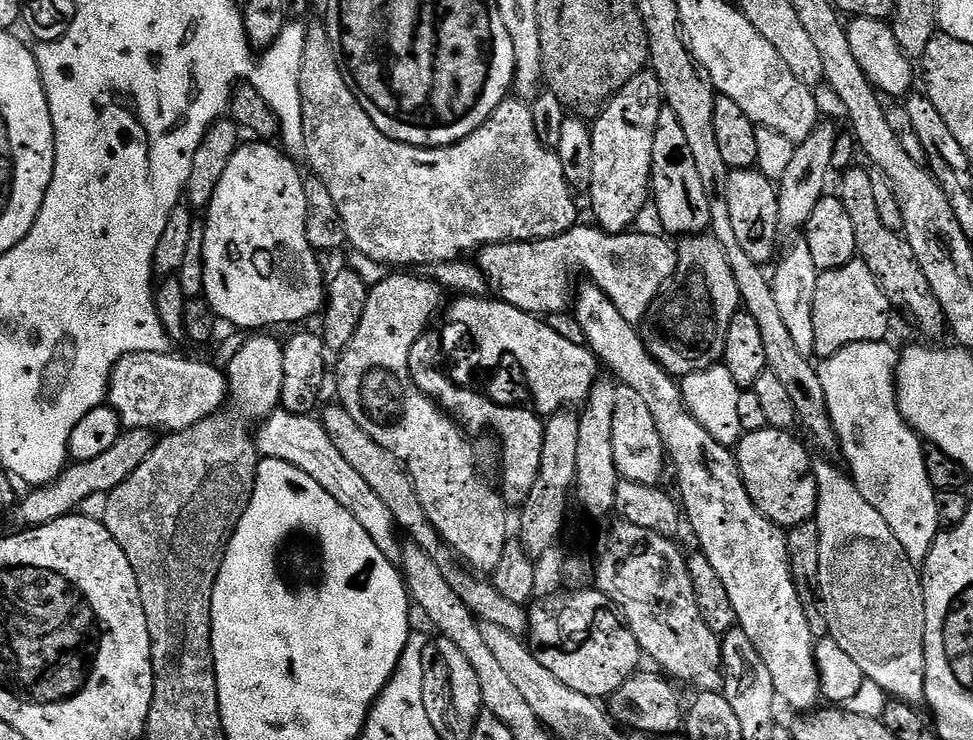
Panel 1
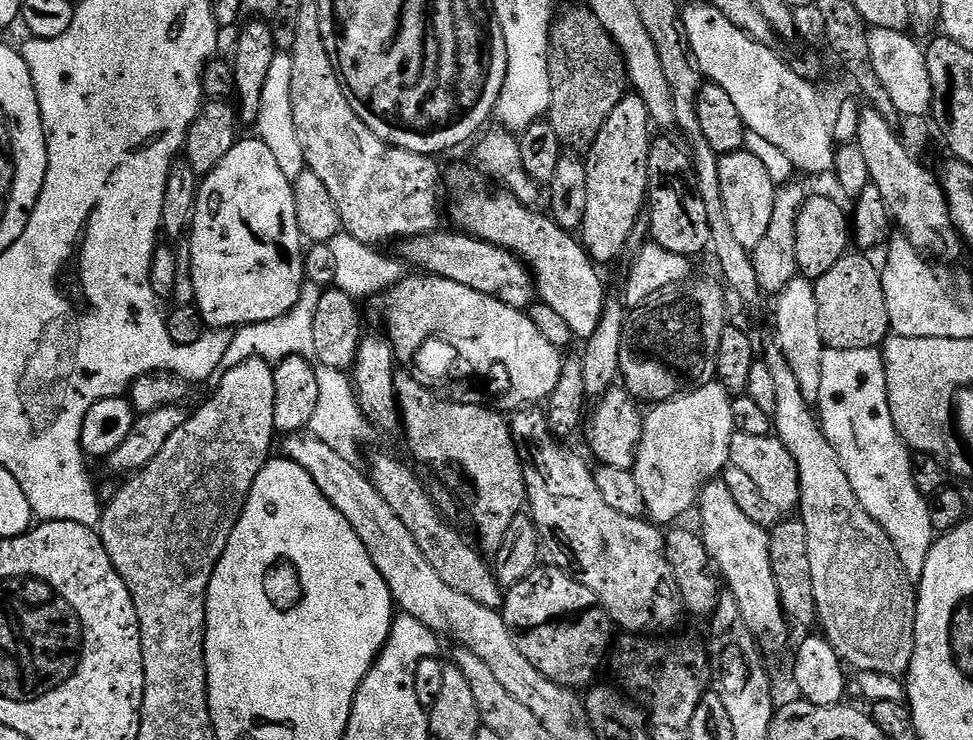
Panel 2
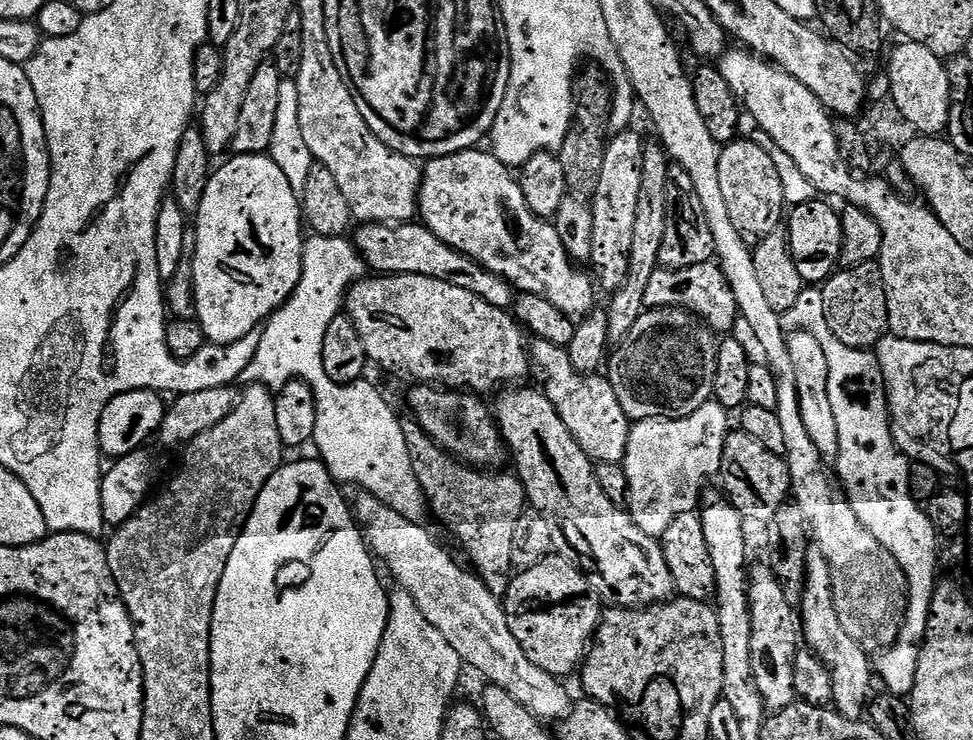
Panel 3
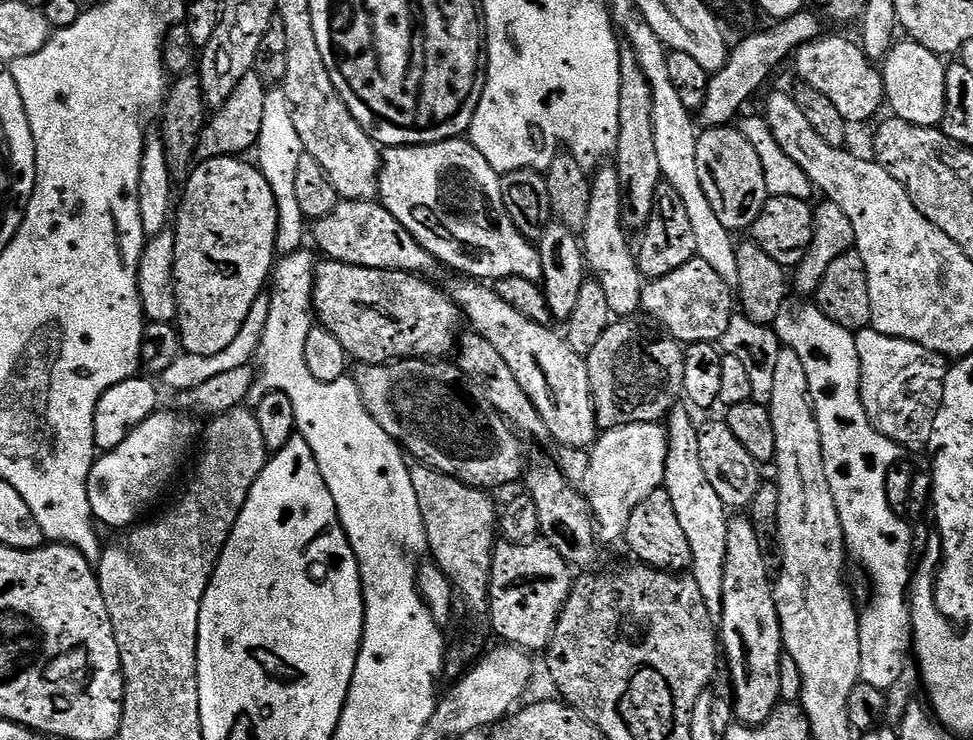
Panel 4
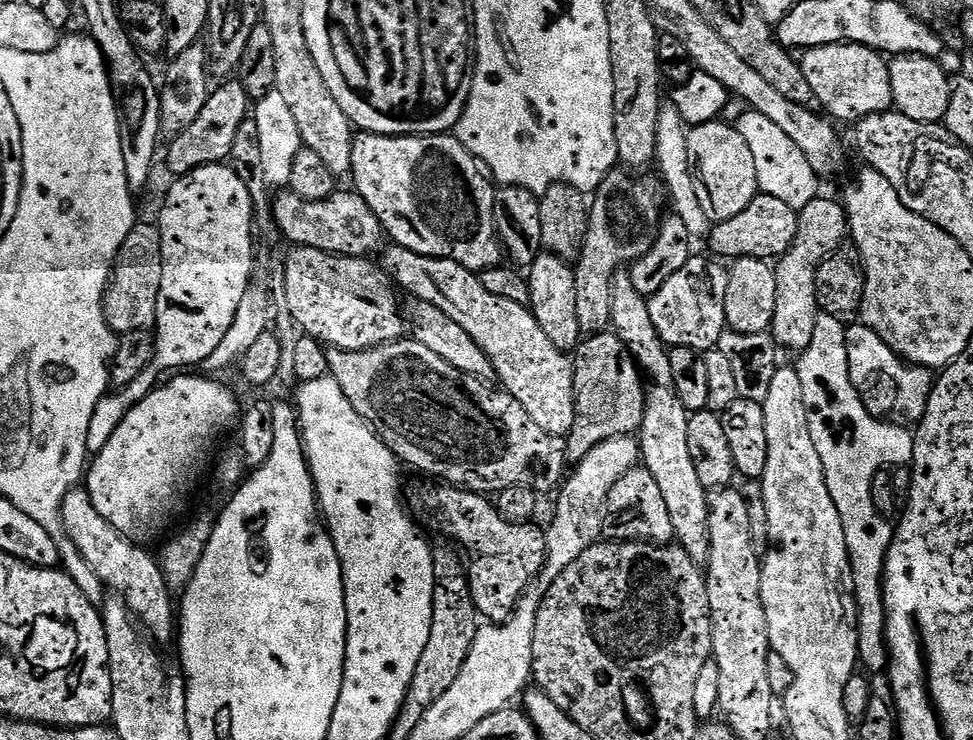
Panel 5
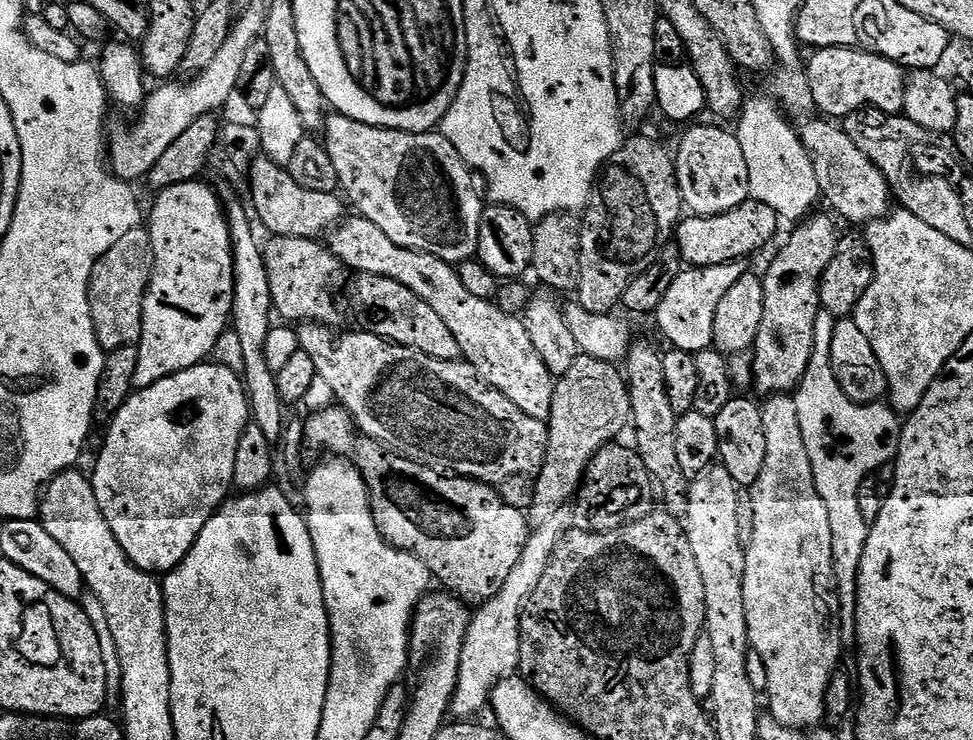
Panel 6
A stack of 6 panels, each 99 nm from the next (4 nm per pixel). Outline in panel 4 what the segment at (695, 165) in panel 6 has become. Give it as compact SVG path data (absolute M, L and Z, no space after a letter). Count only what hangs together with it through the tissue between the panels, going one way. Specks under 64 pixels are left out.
M739 127L704 128L696 137L696 157L702 190L706 190L706 198L710 198L714 214L718 214L718 222L733 234L739 234L743 228L744 231L751 229L769 198L766 174L762 174L762 161L754 146L746 142Z

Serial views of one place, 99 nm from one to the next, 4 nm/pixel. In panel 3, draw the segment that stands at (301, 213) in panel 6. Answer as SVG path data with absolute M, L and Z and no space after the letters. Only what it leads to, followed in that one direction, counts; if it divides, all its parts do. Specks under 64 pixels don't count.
M364 222L354 235L354 243L362 253L365 265L372 264L377 273L391 274L409 272L422 274L430 278L438 278L450 282L454 286L462 286L462 290L470 290L470 294L478 294L490 306L511 309L514 304L514 292L503 276L495 276L488 268L483 268L477 260L454 250L442 238L438 238L420 222Z

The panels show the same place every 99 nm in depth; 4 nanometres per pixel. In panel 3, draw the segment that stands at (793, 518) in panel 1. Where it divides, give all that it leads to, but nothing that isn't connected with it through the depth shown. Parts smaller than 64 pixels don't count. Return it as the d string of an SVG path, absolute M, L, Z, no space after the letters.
M739 430L732 431L723 437L718 448L720 480L724 483L723 491L726 493L727 499L741 510L772 507L775 509L777 506L783 505L789 499L792 483L788 473L787 459L766 450L766 446L762 446L762 442L750 438L750 434Z

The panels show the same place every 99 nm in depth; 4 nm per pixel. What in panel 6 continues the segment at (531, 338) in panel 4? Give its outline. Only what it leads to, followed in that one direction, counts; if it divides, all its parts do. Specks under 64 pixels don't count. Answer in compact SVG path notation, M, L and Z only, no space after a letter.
M359 214L353 217L353 220L345 219L339 226L333 228L326 240L327 247L331 248L333 254L340 259L341 265L345 269L353 268L353 273L390 278L394 282L402 282L406 290L414 290L414 294L418 294L418 298L422 298L422 302L426 302L426 306L431 306L442 317L442 322L446 322L450 334L454 334L454 339L458 341L461 357L478 370L478 374L486 383L506 394L506 398L510 398L510 402L514 402L514 406L518 406L522 414L547 421L552 409L556 380L546 362L542 362L538 350L534 350L534 342L530 342L530 334L523 319L519 315L505 312L499 303L491 299L483 300L470 294L462 284L457 269L442 258L406 246L398 246L398 242L390 242L390 238L386 238L386 234L382 234L382 230L374 226L374 222Z

